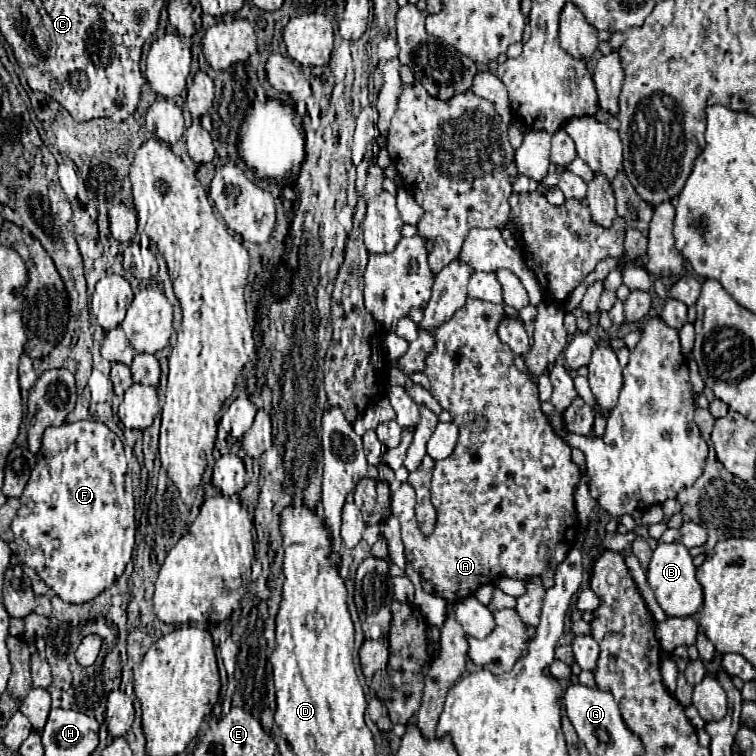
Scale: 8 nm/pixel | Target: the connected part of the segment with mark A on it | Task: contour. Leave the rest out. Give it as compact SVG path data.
M468 298L466 304L454 312L454 316L450 320L446 320L446 324L440 324L440 328L436 328L432 332L434 336L434 350L430 352L430 356L426 356L426 368L424 368L424 374L428 376L430 380L430 392L432 396L440 402L440 406L444 410L448 410L452 414L452 422L460 426L460 436L458 436L458 442L456 442L456 448L454 452L444 458L444 460L438 460L436 466L434 466L434 476L432 476L432 504L436 506L438 510L438 520L436 520L436 528L430 536L424 536L420 530L418 530L418 524L416 524L416 516L414 516L414 504L416 504L416 494L412 490L412 486L408 482L400 484L400 488L392 494L392 514L400 520L402 524L402 540L404 540L404 546L406 546L406 558L412 562L414 570L422 576L422 578L428 578L434 586L434 592L442 598L446 598L450 602L450 606L466 596L472 596L476 592L478 586L482 584L490 584L490 582L496 582L498 578L514 578L514 580L526 580L528 576L542 576L544 580L544 586L550 588L554 584L552 576L554 576L554 570L556 566L566 558L568 550L574 546L576 542L576 536L578 536L578 530L580 530L580 524L578 524L578 516L576 516L576 508L574 508L574 490L576 490L576 484L578 484L578 478L580 478L580 470L578 466L572 462L570 458L570 452L572 448L562 442L556 434L554 434L554 428L550 424L550 420L544 416L544 412L540 410L540 400L538 400L538 388L534 382L528 380L528 376L524 376L516 366L514 366L514 352L512 348L506 348L506 344L502 344L502 340L498 340L498 320L502 320L502 316L506 316L504 312L504 306L502 304L492 304L492 302L484 302L484 300L476 300L476 298Z

